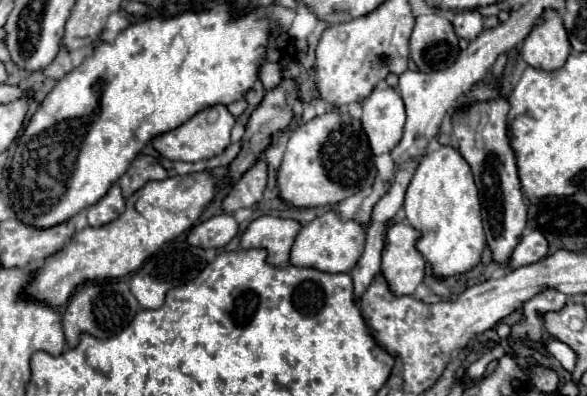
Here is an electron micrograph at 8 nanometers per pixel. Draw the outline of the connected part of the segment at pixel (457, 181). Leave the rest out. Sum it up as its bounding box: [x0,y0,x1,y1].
[404,145,486,277]

